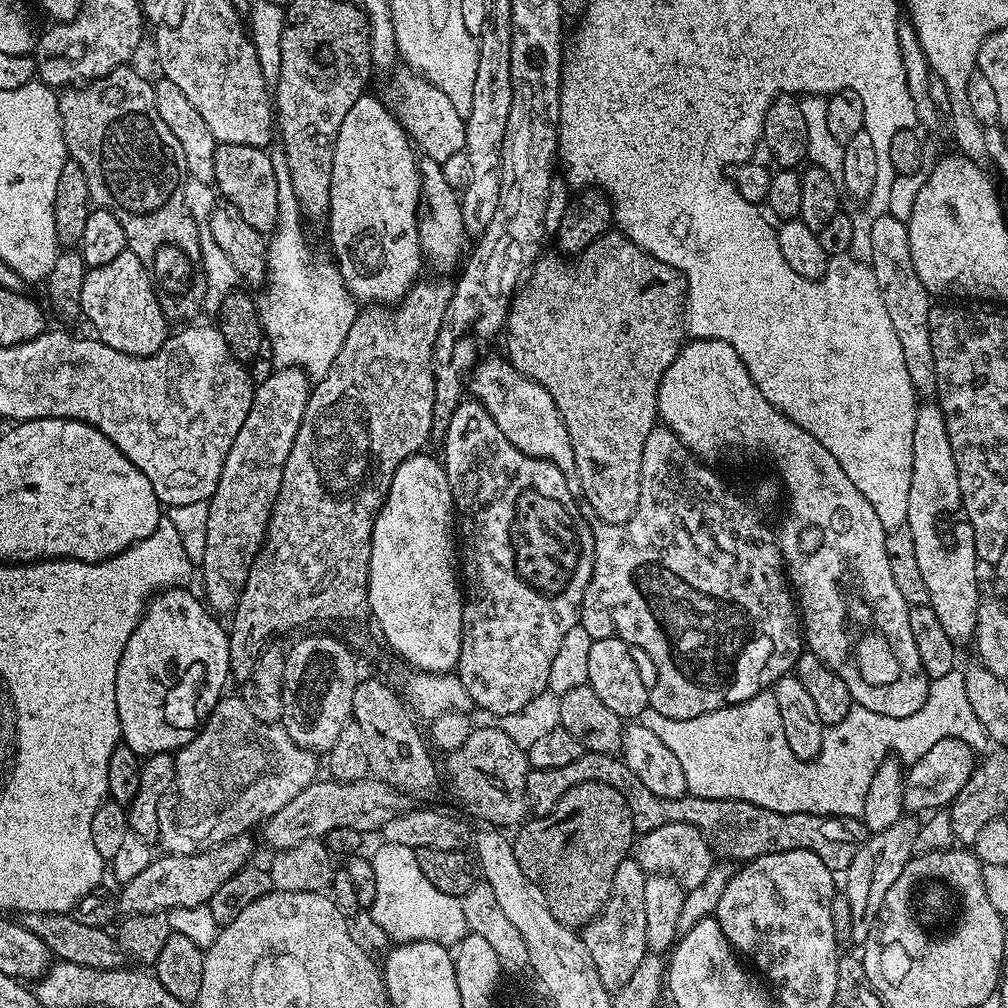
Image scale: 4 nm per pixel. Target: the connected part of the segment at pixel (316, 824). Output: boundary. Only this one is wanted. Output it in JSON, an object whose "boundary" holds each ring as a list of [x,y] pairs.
{"boundary":[[[317,778],[310,786],[303,788],[295,798],[290,798],[278,814],[264,821],[262,831],[264,840],[272,850],[296,846],[298,842],[323,838],[330,830],[358,830],[368,834],[383,829],[390,818],[409,807],[409,797],[400,789],[384,780],[369,778],[366,780],[334,780]]]}

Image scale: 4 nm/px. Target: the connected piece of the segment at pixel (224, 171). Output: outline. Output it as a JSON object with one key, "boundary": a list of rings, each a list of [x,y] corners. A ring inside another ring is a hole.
{"boundary":[[[217,143],[214,150],[214,188],[233,204],[249,226],[265,234],[272,234],[278,222],[278,183],[274,178],[272,157],[263,148],[245,144]]]}

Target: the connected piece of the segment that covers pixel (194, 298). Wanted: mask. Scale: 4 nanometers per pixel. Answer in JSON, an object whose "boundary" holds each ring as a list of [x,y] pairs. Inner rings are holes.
{"boundary":[[[125,66],[115,68],[108,76],[91,81],[87,86],[65,87],[58,99],[68,154],[71,160],[82,166],[82,174],[86,174],[92,204],[112,212],[114,218],[122,222],[122,230],[126,230],[128,239],[127,251],[138,254],[148,268],[157,289],[164,295],[162,303],[167,315],[175,318],[200,312],[207,288],[202,247],[199,245],[202,228],[196,225],[196,216],[184,201],[184,180],[189,179],[186,158],[182,154],[182,146],[178,146],[178,138],[170,134],[166,122],[162,122],[162,114],[158,114],[153,85],[147,84],[132,66]]]}

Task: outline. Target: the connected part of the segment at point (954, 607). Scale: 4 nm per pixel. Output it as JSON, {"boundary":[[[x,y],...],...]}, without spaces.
{"boundary":[[[921,403],[914,418],[914,466],[910,474],[910,498],[906,501],[910,538],[914,538],[914,555],[918,557],[918,570],[922,570],[922,582],[926,582],[928,604],[938,614],[946,634],[958,646],[971,641],[976,634],[976,610],[982,593],[976,581],[978,561],[974,550],[974,530],[968,525],[960,507],[960,487],[958,486],[958,466],[954,462],[954,450],[950,450],[950,434],[946,434],[946,418],[939,403]]]}

